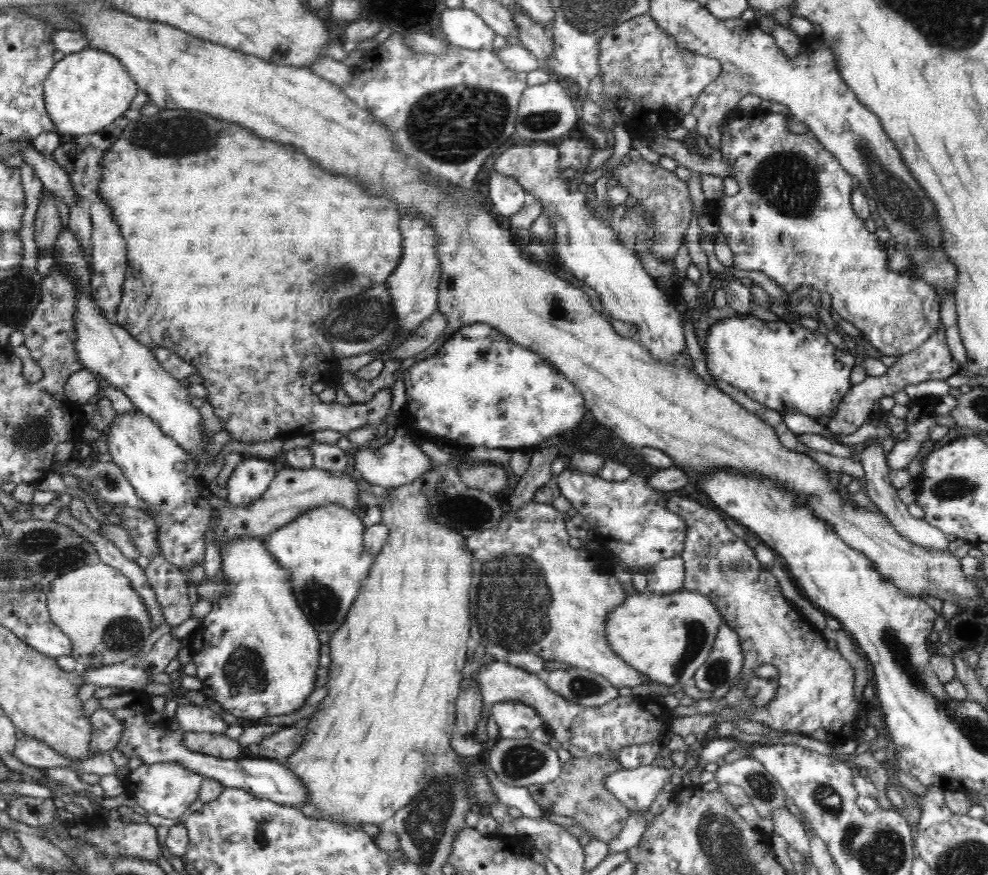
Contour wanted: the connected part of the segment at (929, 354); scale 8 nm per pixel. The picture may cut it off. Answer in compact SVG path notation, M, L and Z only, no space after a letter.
M944 323L934 334L918 346L917 349L911 350L909 353L900 355L888 370L882 376L868 377L853 386L846 394L845 401L839 406L838 414L830 419L826 428L835 435L852 434L856 432L864 422L870 420L874 411L872 410L873 404L879 401L883 396L893 396L894 393L904 390L909 384L916 384L924 380L938 380L947 379L949 376L956 374L959 371L953 356L951 355L949 346L947 345L947 336L944 329Z

